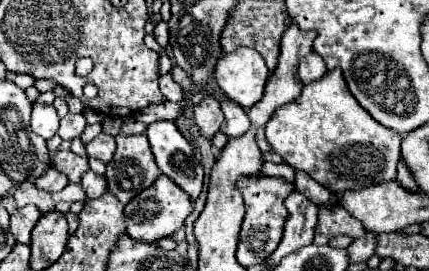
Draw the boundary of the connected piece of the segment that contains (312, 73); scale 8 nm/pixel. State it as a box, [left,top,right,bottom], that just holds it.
[299,51,327,83]

